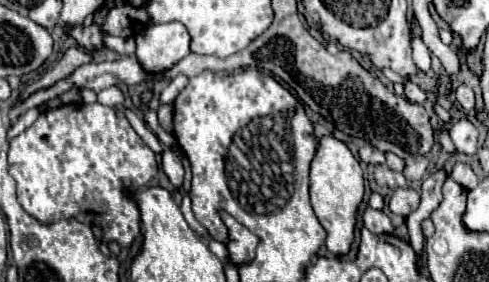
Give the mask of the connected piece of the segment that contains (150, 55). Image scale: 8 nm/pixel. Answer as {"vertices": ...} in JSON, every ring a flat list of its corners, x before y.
{"vertices":[[160,23,136,35,136,57,150,73,170,69,190,53,190,33,182,23]]}

